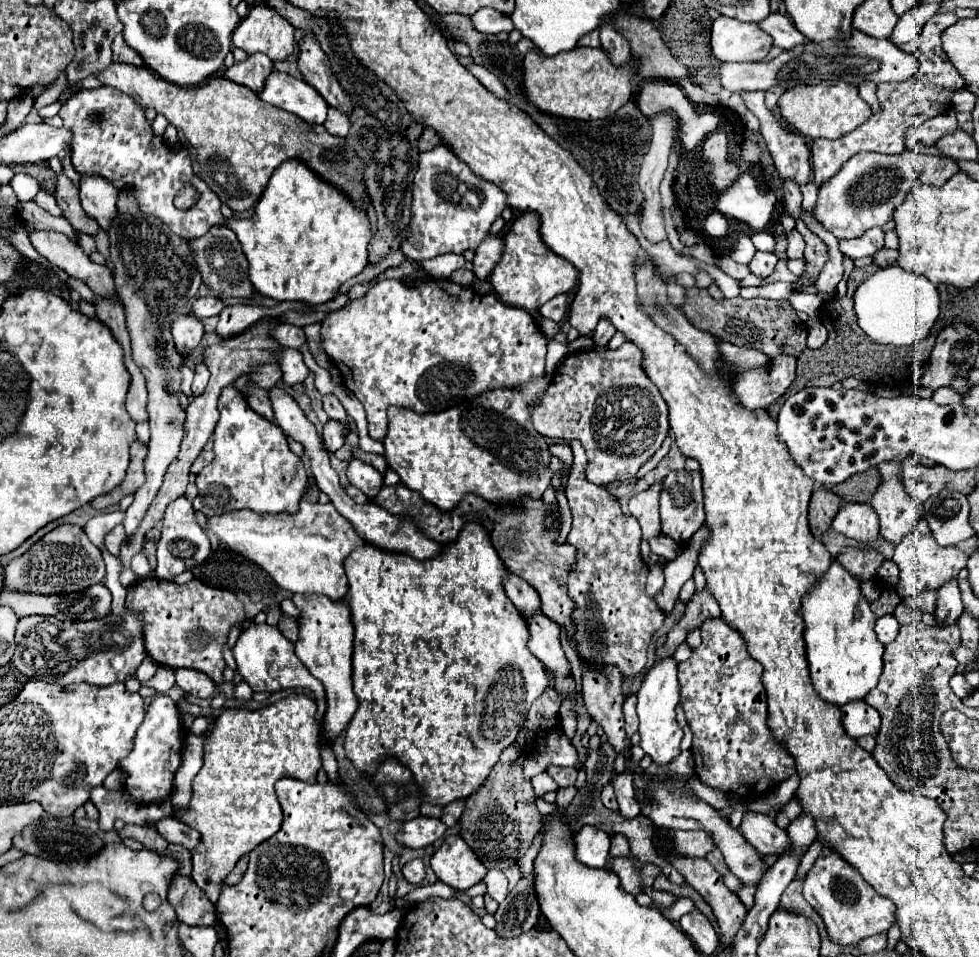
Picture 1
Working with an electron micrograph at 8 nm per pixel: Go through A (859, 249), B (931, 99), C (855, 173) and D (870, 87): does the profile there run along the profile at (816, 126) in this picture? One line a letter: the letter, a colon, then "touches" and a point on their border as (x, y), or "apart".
A: apart
B: touches (844, 134)
C: apart
D: touches (864, 100)

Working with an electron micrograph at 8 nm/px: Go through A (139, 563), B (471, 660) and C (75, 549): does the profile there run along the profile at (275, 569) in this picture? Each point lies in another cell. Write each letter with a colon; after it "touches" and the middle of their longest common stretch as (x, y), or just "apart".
A: apart
B: touches (344, 568)
C: apart

